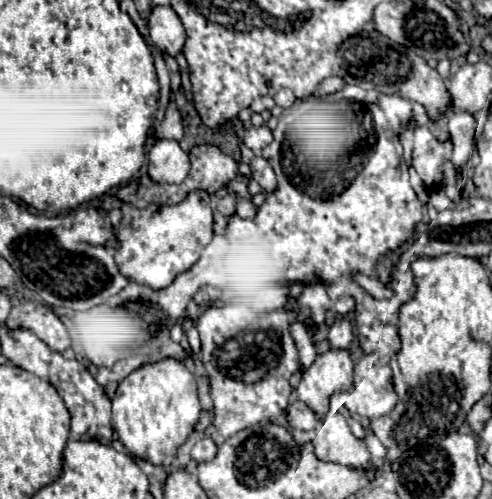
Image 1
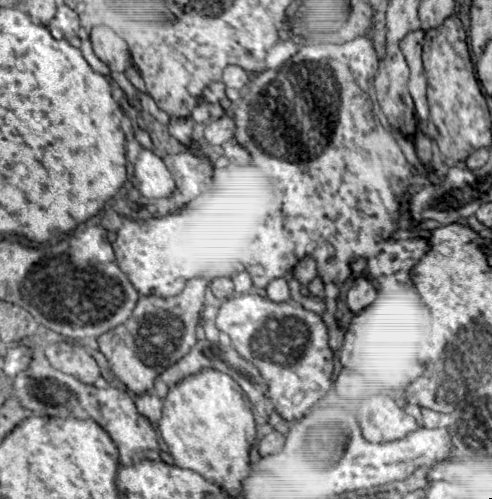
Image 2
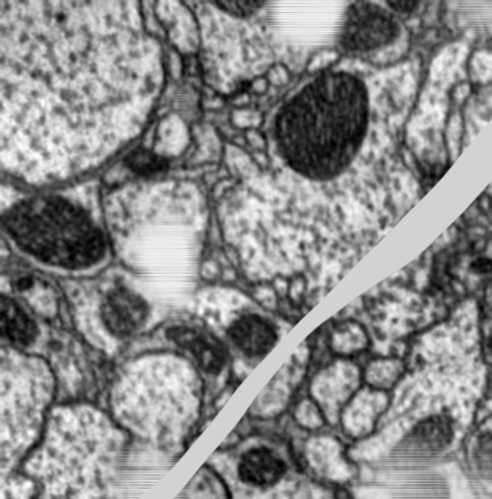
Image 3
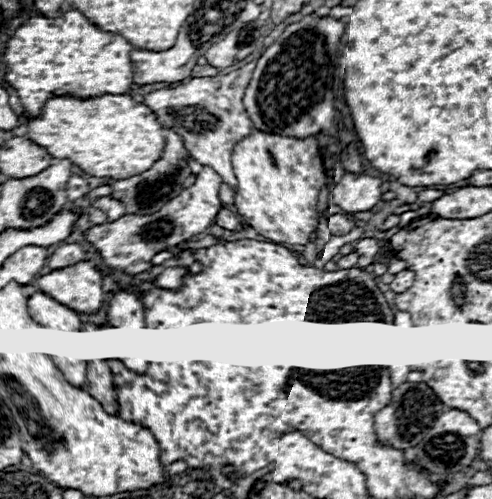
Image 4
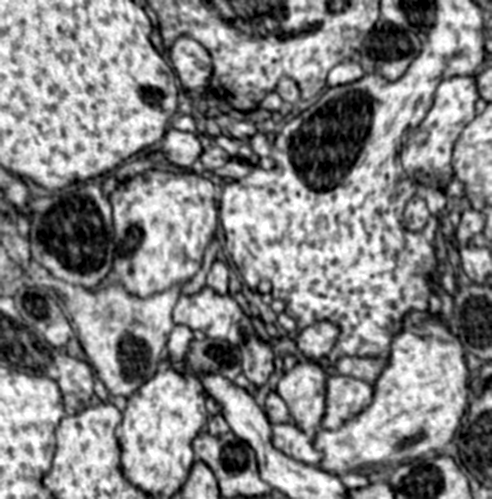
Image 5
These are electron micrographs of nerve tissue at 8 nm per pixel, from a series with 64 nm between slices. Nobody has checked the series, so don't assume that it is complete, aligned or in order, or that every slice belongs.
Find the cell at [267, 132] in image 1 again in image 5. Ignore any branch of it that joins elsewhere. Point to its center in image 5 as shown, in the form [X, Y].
[244, 130]

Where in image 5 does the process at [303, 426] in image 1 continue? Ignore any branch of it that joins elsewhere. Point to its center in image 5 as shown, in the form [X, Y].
[275, 408]

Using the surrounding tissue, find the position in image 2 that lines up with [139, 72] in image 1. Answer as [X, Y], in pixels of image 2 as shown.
[92, 92]

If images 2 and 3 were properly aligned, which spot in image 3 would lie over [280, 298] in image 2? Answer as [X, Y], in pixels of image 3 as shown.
[265, 296]

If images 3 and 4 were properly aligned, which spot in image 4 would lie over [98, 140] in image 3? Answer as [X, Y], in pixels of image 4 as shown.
[373, 103]

